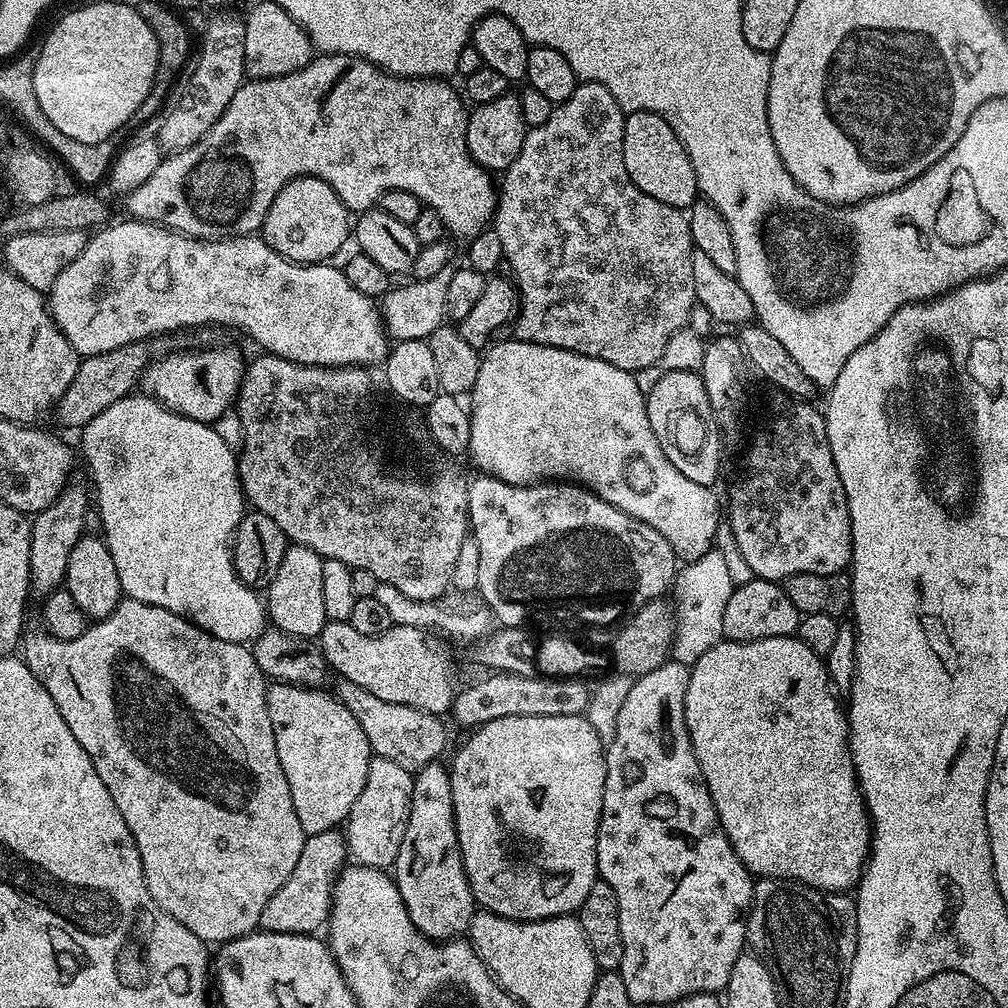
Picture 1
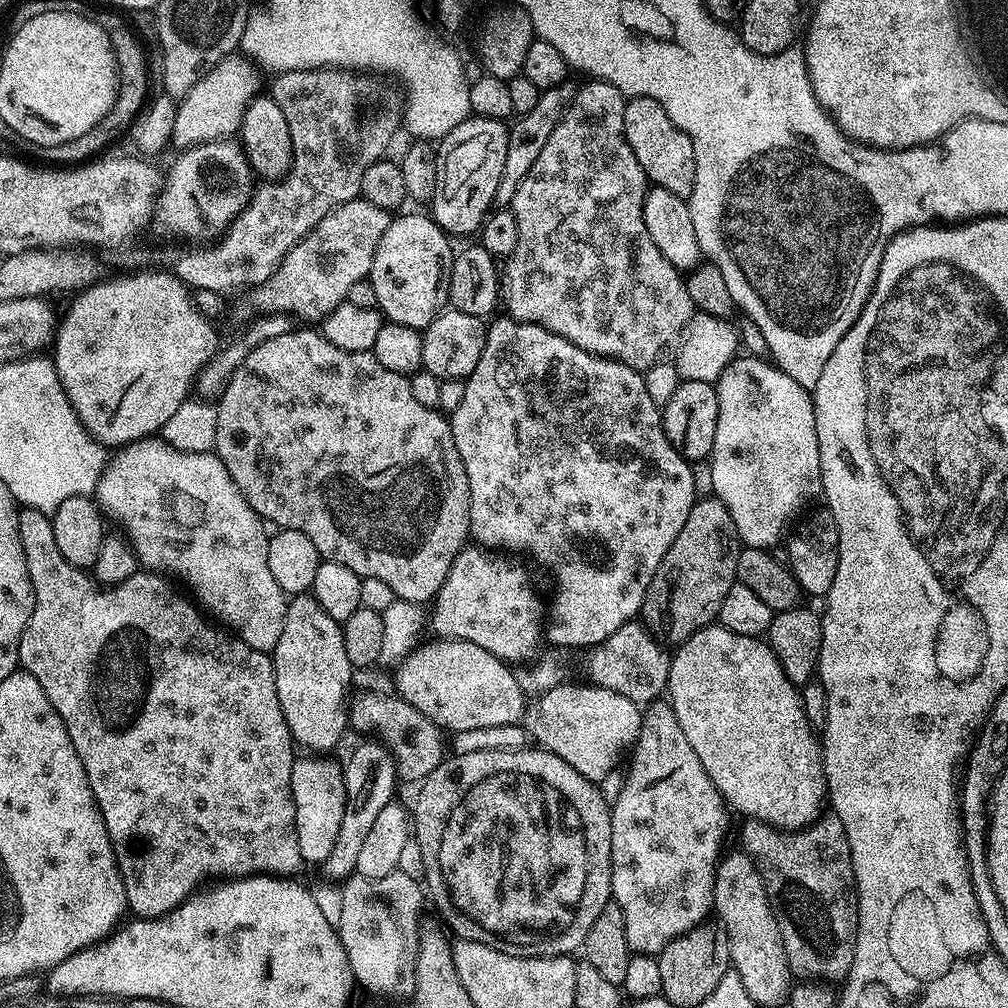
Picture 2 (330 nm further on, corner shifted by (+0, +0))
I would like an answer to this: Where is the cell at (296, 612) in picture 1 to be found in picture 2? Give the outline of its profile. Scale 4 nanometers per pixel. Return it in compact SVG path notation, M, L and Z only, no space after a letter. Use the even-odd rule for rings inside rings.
M311 594L294 596L288 600L282 634L270 653L276 675L278 702L282 706L286 726L293 741L299 747L301 744L312 752L330 751L343 738L344 731L349 731L350 728L350 708L346 700L344 704L344 695L352 684L354 669L350 658L346 658L346 642L342 642L343 633L341 621L330 618L330 614L326 614L326 610L318 606L318 602Z

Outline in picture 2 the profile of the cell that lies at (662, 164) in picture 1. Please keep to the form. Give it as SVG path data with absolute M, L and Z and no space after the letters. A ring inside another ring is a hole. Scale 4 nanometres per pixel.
M633 96L625 103L622 122L626 142L630 142L630 150L634 150L634 158L638 158L638 166L642 166L649 185L685 198L691 196L696 181L694 142L670 122L670 114L662 110L662 102L654 102L649 96Z

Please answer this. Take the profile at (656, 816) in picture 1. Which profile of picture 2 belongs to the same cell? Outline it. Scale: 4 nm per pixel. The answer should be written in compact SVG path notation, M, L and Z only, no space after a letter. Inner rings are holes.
M653 703L643 713L640 736L632 753L632 776L630 772L622 798L611 805L612 900L622 910L622 918L626 918L626 942L633 953L656 956L674 938L709 919L713 911L716 865L722 855L720 839L729 813L724 797L710 782L702 762L698 762L694 746L682 734L671 703Z

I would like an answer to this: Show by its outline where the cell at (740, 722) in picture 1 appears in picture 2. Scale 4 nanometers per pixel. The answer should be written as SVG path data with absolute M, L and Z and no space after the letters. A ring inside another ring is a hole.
M723 626L703 628L702 631L694 633L689 640L684 641L683 644L675 649L672 656L670 674L668 675L666 696L672 705L674 714L678 718L678 726L682 726L682 734L686 734L690 746L694 746L694 754L698 754L698 762L702 762L710 782L720 791L720 795L724 797L725 805L733 813L735 813L734 811L741 812L741 817L761 820L767 824L774 825L776 828L785 830L807 828L809 824L812 824L822 814L823 808L820 807L825 807L826 804L822 744L811 722L806 718L801 689L797 685L792 684L790 678L786 678L778 658L772 653L772 648L767 642L755 636L734 634L729 628Z

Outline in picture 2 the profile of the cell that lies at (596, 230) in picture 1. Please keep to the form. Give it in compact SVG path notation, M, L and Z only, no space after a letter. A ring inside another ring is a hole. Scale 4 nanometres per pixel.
M595 78L589 84L577 87L576 96L569 102L564 117L554 126L554 134L542 146L542 154L534 158L534 166L530 166L530 174L522 178L522 186L514 194L511 210L514 218L518 218L518 246L514 246L514 254L510 254L502 264L502 304L507 315L513 320L521 320L527 324L537 324L596 356L607 356L612 360L620 360L626 366L644 373L650 366L661 363L667 348L675 349L680 344L685 328L692 320L694 309L690 302L690 294L684 285L685 277L681 269L675 268L666 258L662 258L662 250L650 242L650 234L646 234L646 222L642 222L642 206L644 196L650 187L648 177L644 175L642 166L638 166L638 158L634 158L634 150L630 150L630 142L626 142L622 114L626 97L612 84Z

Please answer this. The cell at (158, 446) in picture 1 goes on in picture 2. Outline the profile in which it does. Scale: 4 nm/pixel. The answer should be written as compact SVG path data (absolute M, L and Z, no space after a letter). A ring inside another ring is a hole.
M160 438L138 440L117 452L120 453L107 463L100 476L94 496L111 519L113 516L124 524L123 531L136 551L137 561L157 574L173 572L181 585L188 584L187 591L205 613L213 612L215 619L246 642L246 646L271 653L282 634L288 600L278 582L274 582L274 574L270 574L270 562L266 558L269 533L264 532L265 521L242 498L242 490L234 486L230 470L226 470L213 451L178 451Z

